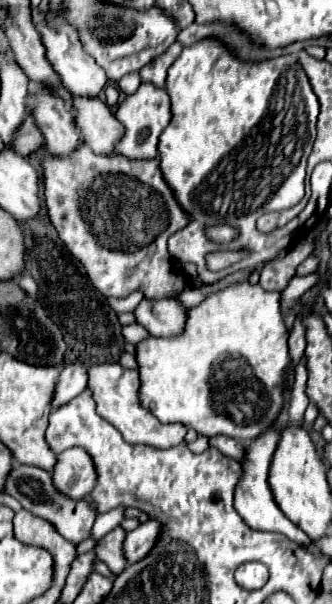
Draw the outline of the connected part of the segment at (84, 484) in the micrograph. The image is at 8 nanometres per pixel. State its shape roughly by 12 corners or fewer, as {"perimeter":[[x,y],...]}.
{"perimeter":[[84,449],[58,455],[54,487],[70,499],[86,499],[96,471]]}

